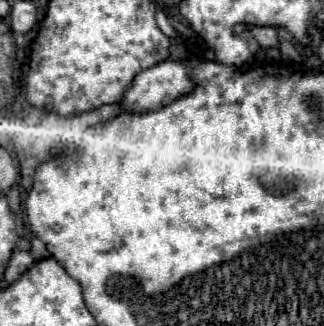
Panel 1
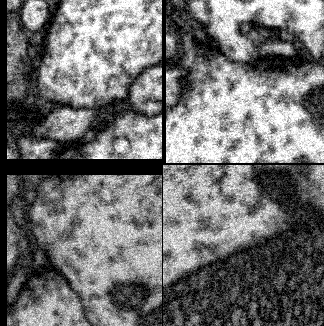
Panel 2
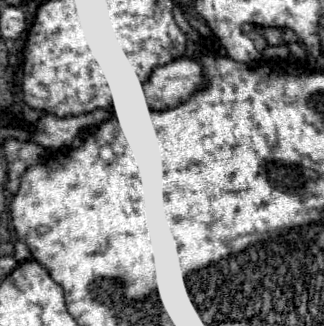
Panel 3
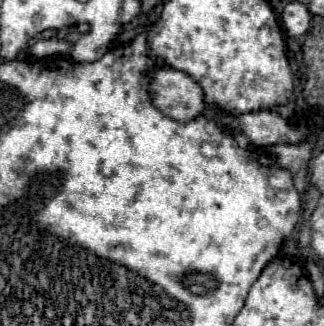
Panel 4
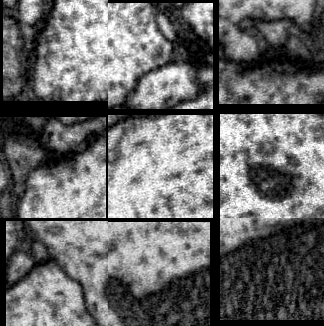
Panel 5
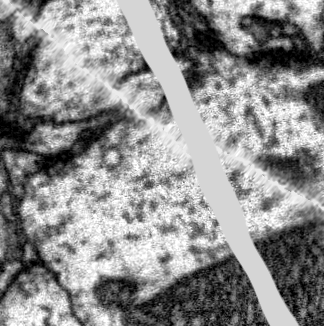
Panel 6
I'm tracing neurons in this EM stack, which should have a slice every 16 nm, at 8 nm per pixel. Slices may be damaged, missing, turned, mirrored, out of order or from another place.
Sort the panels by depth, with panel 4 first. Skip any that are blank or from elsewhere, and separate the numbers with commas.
4, 2, 6, 3, 1, 5

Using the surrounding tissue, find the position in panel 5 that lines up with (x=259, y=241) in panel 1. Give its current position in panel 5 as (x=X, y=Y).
(x=258, y=234)

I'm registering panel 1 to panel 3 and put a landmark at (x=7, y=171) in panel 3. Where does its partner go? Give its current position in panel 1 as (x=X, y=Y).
(x=19, y=168)

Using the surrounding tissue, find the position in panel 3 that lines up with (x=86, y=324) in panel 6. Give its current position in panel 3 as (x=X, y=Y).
(x=79, y=321)

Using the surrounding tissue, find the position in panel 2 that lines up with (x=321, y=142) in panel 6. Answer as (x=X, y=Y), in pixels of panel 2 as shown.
(x=320, y=149)

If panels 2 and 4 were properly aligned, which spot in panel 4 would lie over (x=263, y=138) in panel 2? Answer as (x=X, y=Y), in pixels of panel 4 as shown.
(x=64, y=139)

